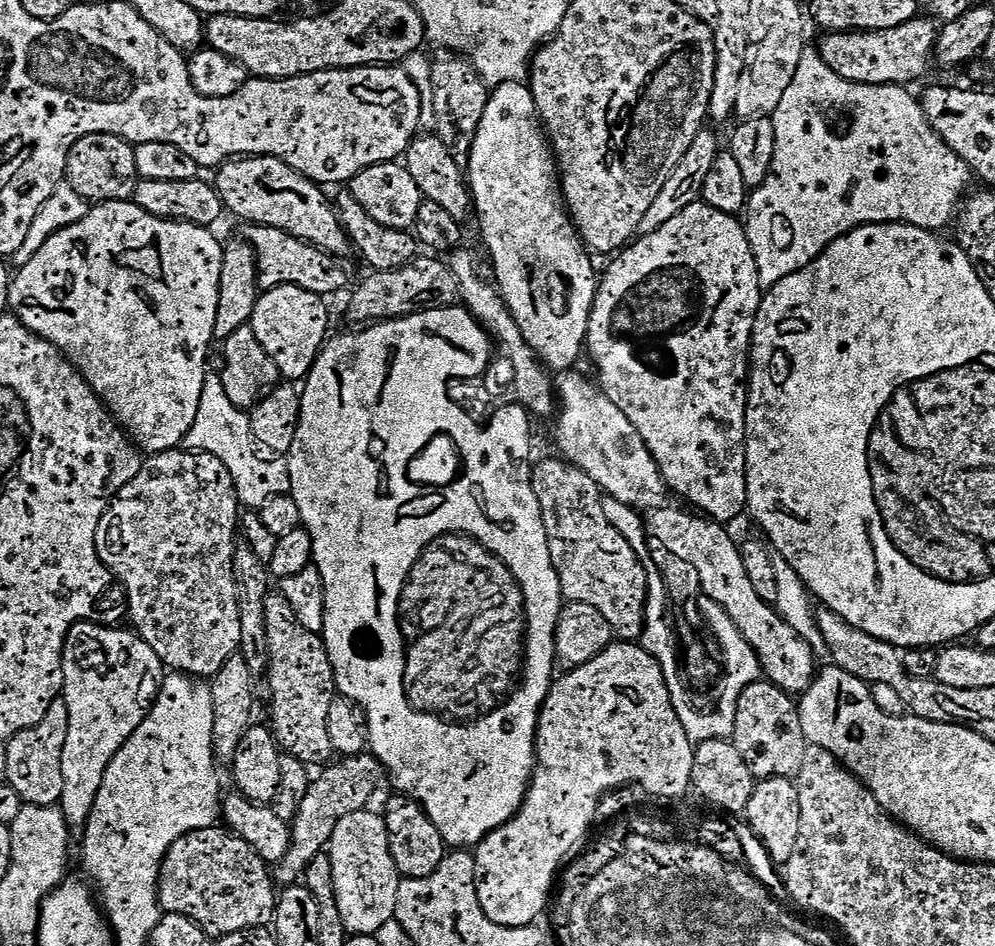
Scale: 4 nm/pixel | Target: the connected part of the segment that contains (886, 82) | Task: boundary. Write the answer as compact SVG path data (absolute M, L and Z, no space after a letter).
M918 18L914 22L906 22L906 26L898 26L898 30L828 34L823 37L824 45L819 45L818 51L822 62L826 62L826 66L830 66L830 70L834 70L834 74L838 74L838 78L846 82L871 88L898 88L912 86L915 80L920 80L927 74L928 67L933 67L937 35L937 25L931 19Z

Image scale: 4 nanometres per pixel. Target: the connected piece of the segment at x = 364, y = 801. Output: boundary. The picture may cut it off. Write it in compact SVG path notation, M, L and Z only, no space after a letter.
M371 754L355 756L353 760L341 759L336 763L328 766L333 768L325 767L323 769L325 772L313 779L310 794L306 794L306 802L302 802L298 818L290 825L292 829L290 854L286 854L286 858L274 872L274 879L281 889L287 890L301 883L304 871L310 866L310 862L314 862L314 858L329 851L334 830L338 830L338 826L346 822L346 818L354 818L354 814L369 811L373 807L372 799L380 792L380 783L383 780L385 783L385 770Z

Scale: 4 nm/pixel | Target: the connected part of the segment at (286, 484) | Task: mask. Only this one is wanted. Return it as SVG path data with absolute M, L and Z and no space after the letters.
M209 375L202 390L202 406L198 410L198 422L194 422L194 430L190 430L183 447L202 456L218 458L218 462L222 462L222 466L230 470L230 478L234 478L236 493L245 509L259 510L274 498L292 494L292 479L287 459L280 458L272 462L276 464L267 464L263 460L265 457L258 451L257 442L252 436L249 413L240 412L238 406L230 402L229 396L226 395L226 386L219 375Z

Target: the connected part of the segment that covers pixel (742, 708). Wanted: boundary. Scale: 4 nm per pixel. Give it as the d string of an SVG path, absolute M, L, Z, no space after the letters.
M767 682L751 684L742 694L738 702L738 718L734 722L734 734L731 743L735 744L738 754L742 754L742 762L750 766L750 774L759 782L762 780L795 781L802 770L802 761L806 758L809 742L802 730L802 718L797 701L781 688Z

